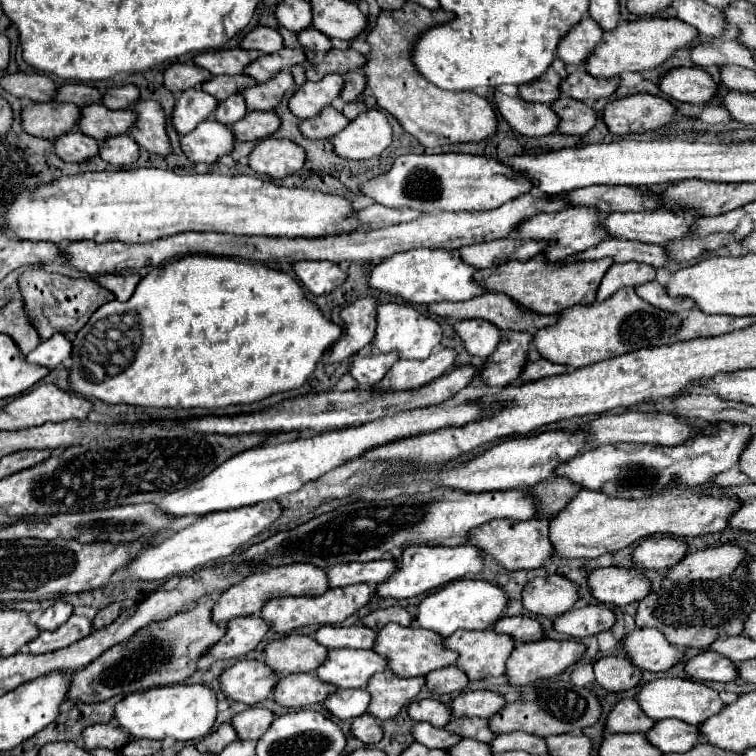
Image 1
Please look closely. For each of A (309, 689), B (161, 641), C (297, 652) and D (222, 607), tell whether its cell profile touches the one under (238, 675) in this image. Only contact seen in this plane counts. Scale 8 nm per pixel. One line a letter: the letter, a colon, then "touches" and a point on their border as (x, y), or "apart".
A: touches (274, 687)
B: apart
C: touches (271, 668)
D: apart

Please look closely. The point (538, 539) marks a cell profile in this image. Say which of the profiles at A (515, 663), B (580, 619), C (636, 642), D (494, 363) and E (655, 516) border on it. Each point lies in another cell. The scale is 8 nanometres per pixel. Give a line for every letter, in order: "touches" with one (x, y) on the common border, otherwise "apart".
A: apart
B: apart
C: apart
D: apart
E: touches (549, 539)

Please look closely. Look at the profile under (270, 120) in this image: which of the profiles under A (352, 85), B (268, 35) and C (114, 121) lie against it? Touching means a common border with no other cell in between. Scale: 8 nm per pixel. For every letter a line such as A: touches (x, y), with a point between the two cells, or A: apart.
A: apart
B: apart
C: apart

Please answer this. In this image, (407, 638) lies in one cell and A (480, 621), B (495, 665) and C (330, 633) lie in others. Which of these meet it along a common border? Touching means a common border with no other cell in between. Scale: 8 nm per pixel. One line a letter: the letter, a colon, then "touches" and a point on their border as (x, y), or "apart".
A: touches (429, 629)
B: touches (452, 650)
C: touches (375, 639)

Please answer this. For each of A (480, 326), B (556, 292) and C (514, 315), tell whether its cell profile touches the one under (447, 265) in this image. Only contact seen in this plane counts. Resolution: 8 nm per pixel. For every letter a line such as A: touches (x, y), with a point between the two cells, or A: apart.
A: apart
B: touches (476, 282)
C: touches (456, 300)

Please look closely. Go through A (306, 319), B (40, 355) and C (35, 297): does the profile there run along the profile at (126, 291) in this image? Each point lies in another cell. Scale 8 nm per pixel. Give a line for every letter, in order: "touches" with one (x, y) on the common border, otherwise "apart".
A: touches (132, 293)
B: apart
C: touches (104, 288)

